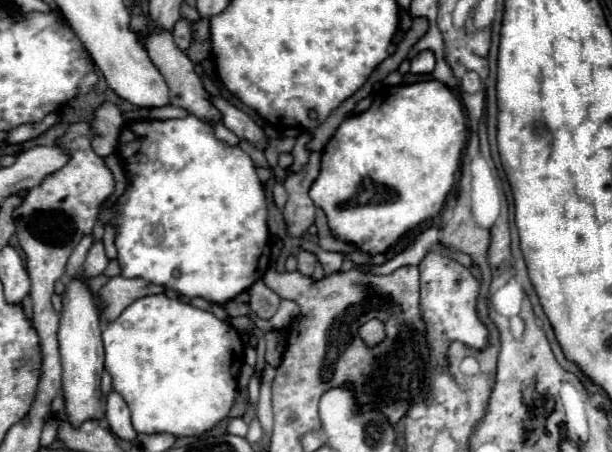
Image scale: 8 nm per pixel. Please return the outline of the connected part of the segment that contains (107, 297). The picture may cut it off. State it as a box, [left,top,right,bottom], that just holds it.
[99,275,165,323]

